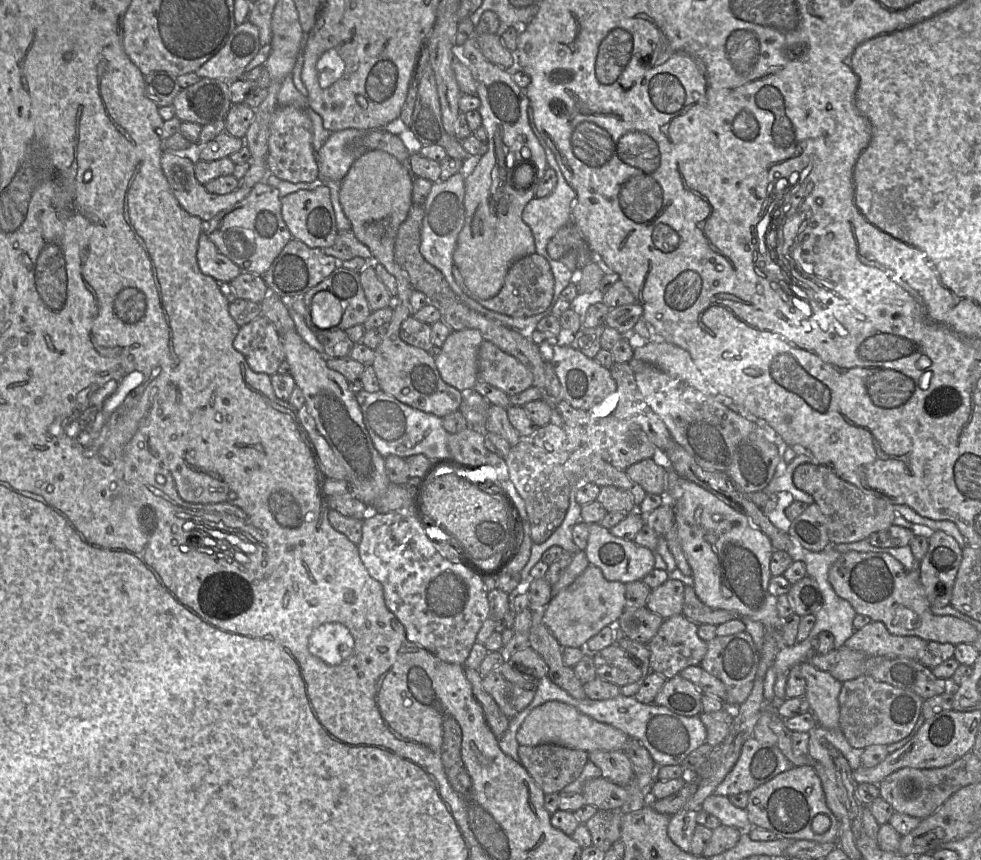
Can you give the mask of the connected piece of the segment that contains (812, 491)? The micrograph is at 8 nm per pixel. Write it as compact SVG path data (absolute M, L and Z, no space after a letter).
M819 463L799 465L792 476L794 485L810 494L814 503L827 518L828 537L831 544L862 541L872 533L893 525L896 516L894 504L873 494L864 492L839 477L831 467Z

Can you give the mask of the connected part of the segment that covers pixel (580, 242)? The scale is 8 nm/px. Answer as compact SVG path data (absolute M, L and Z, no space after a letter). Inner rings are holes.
M573 222L560 228L549 240L546 249L551 259L560 262L565 256L573 255L576 258L578 270L595 259L593 252Z

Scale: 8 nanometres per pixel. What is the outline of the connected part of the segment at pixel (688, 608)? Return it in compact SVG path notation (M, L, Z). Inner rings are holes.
M685 585L682 614L696 624L719 625L741 616L733 611L711 608L704 604L696 595L693 586Z

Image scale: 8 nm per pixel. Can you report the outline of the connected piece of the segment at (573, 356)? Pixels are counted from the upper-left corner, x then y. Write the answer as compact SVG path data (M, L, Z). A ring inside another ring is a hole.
M554 346L552 365L561 385L563 401L574 409L587 412L591 419L612 416L620 395L609 370L571 346Z

